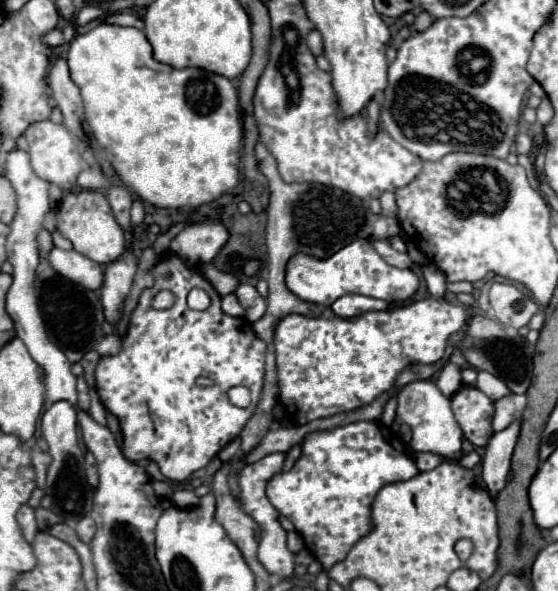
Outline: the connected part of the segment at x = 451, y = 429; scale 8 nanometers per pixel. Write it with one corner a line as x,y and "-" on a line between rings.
425,380
425,382
411,382
405,388
401,388
399,392
399,406
397,406
397,420
405,422
411,426
413,430
413,438
411,438
411,448
415,452
433,452
439,458
443,458
445,462
453,462
459,464
459,460
465,456
463,452
463,432
451,412
451,404
449,398
445,398
437,384
433,380

